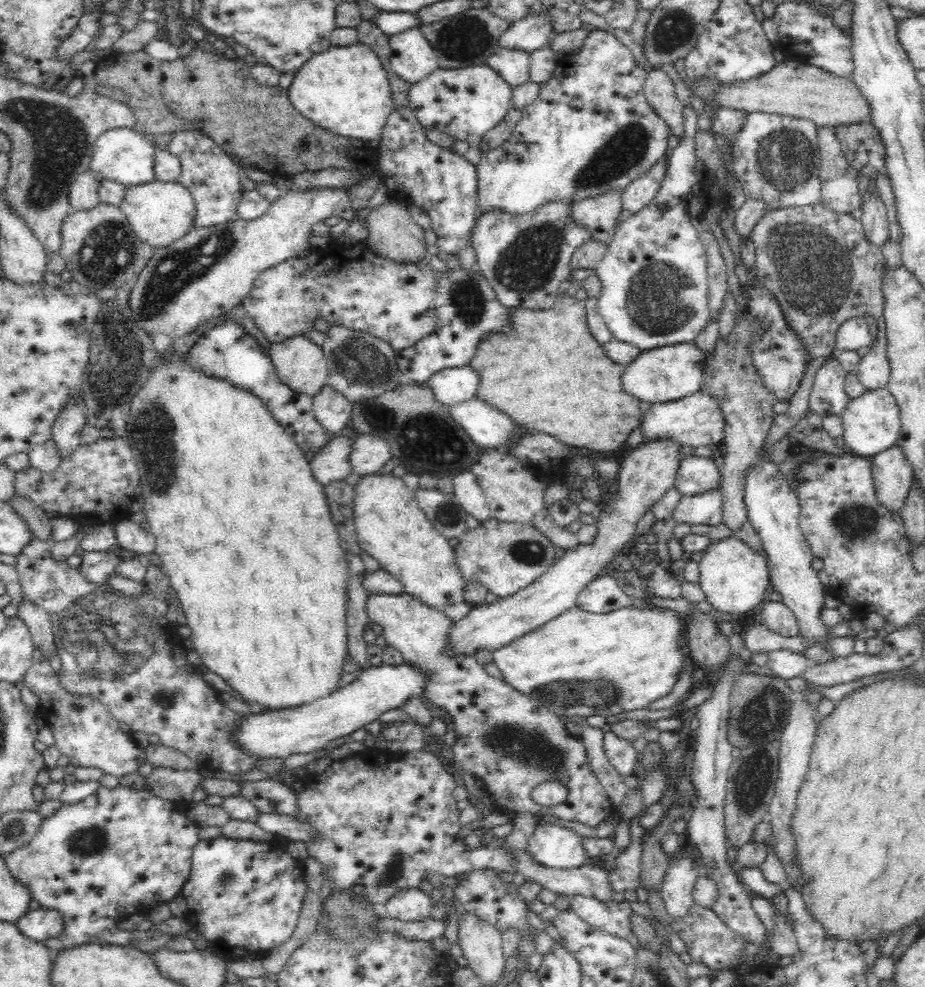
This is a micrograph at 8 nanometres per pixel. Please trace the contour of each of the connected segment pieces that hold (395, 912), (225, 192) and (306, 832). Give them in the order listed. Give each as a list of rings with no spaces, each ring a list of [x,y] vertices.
[[[417,888],[400,890],[385,904],[387,915],[402,922],[422,922],[430,916],[430,899]]]
[[[194,127],[174,132],[174,140],[171,140],[167,150],[180,162],[181,171],[177,183],[192,195],[195,208],[193,226],[224,225],[234,220],[241,197],[241,185],[238,180],[241,173],[230,156],[208,135],[196,131]]]
[[[258,811],[253,823],[266,832],[270,832],[273,835],[279,834],[289,838],[290,841],[306,842],[315,837],[315,832],[309,824],[287,814]]]

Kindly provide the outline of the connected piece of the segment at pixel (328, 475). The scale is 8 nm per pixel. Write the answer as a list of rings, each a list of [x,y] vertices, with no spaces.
[[[338,434],[326,446],[316,451],[309,461],[312,478],[322,486],[326,486],[334,481],[344,481],[353,474],[349,461],[351,444],[350,438]]]

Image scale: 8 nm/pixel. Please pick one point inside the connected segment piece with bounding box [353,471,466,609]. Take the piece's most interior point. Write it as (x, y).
(391, 528)

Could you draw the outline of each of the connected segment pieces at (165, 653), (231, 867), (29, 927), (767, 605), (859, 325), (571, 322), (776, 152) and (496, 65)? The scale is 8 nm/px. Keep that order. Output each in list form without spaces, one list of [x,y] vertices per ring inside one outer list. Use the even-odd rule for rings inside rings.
[[[35,537],[32,538],[28,544],[24,545],[22,550],[20,550],[18,555],[14,556],[14,558],[16,559],[16,573],[18,573],[19,583],[21,584],[23,594],[32,599],[32,601],[38,603],[38,605],[42,606],[42,609],[46,610],[51,618],[54,634],[54,646],[56,646],[56,651],[61,659],[61,669],[56,671],[55,674],[57,675],[57,683],[66,692],[74,695],[77,694],[78,696],[91,696],[92,698],[95,698],[98,702],[101,702],[110,709],[114,718],[118,719],[122,723],[128,724],[131,728],[131,732],[140,730],[140,732],[146,732],[148,735],[157,734],[158,740],[161,744],[164,746],[172,746],[172,748],[175,748],[178,752],[186,754],[188,758],[195,760],[205,772],[229,777],[253,769],[254,765],[252,763],[254,760],[260,758],[254,758],[253,756],[246,754],[245,750],[238,748],[235,744],[233,744],[233,740],[229,738],[231,735],[231,728],[241,721],[243,715],[233,712],[228,709],[228,707],[224,707],[220,701],[218,701],[219,692],[214,689],[210,689],[210,687],[202,681],[202,677],[198,674],[192,660],[187,642],[179,638],[178,634],[176,634],[175,626],[170,625],[170,622],[166,619],[166,602],[162,601],[158,595],[154,595],[154,593],[152,593],[152,591],[148,588],[144,588],[144,592],[141,595],[134,596],[118,593],[114,589],[107,588],[104,584],[90,582],[90,580],[86,579],[86,577],[84,577],[78,569],[70,566],[67,561],[59,562],[56,560],[56,558],[54,558],[51,554],[50,543],[44,543],[42,540]]]
[[[223,836],[214,839],[199,840],[194,846],[191,854],[191,869],[188,880],[182,885],[180,896],[184,897],[187,902],[187,910],[184,914],[184,919],[190,923],[191,928],[202,934],[207,940],[207,948],[220,954],[227,959],[236,959],[248,957],[248,954],[254,954],[258,950],[272,950],[279,944],[286,942],[298,924],[298,917],[300,910],[302,910],[302,903],[306,898],[307,887],[304,881],[303,867],[299,860],[292,857],[287,851],[272,848],[268,841],[255,841],[255,840],[234,840],[232,838],[224,838]]]
[[[42,907],[26,911],[14,923],[26,938],[38,944],[46,942],[48,938],[58,937],[62,930],[60,915],[55,910]]]
[[[765,599],[760,605],[764,623],[767,628],[781,636],[796,636],[800,633],[800,626],[796,615],[782,601]]]
[[[852,317],[838,327],[834,354],[838,356],[844,350],[856,351],[858,348],[870,346],[872,343],[872,334],[870,334],[863,317]]]
[[[559,293],[558,298],[549,309],[534,310],[522,307],[510,307],[507,310],[507,329],[505,331],[490,331],[483,337],[480,337],[476,345],[473,357],[468,361],[468,366],[478,375],[479,381],[476,387],[475,398],[486,401],[492,406],[496,406],[498,410],[508,414],[518,426],[524,426],[529,430],[536,430],[544,434],[550,434],[558,442],[565,445],[590,448],[590,450],[600,450],[602,453],[607,453],[624,444],[628,433],[633,428],[639,428],[639,422],[644,410],[644,405],[637,398],[626,394],[626,391],[621,387],[621,376],[624,366],[612,362],[605,353],[603,345],[594,340],[592,333],[587,325],[585,306],[583,301],[575,297],[568,296],[566,293]]]
[[[751,112],[733,136],[731,170],[746,198],[762,199],[770,209],[820,204],[821,155],[817,125],[804,118]]]
[[[501,49],[492,54],[485,64],[514,88],[530,81],[529,57],[528,52]]]

